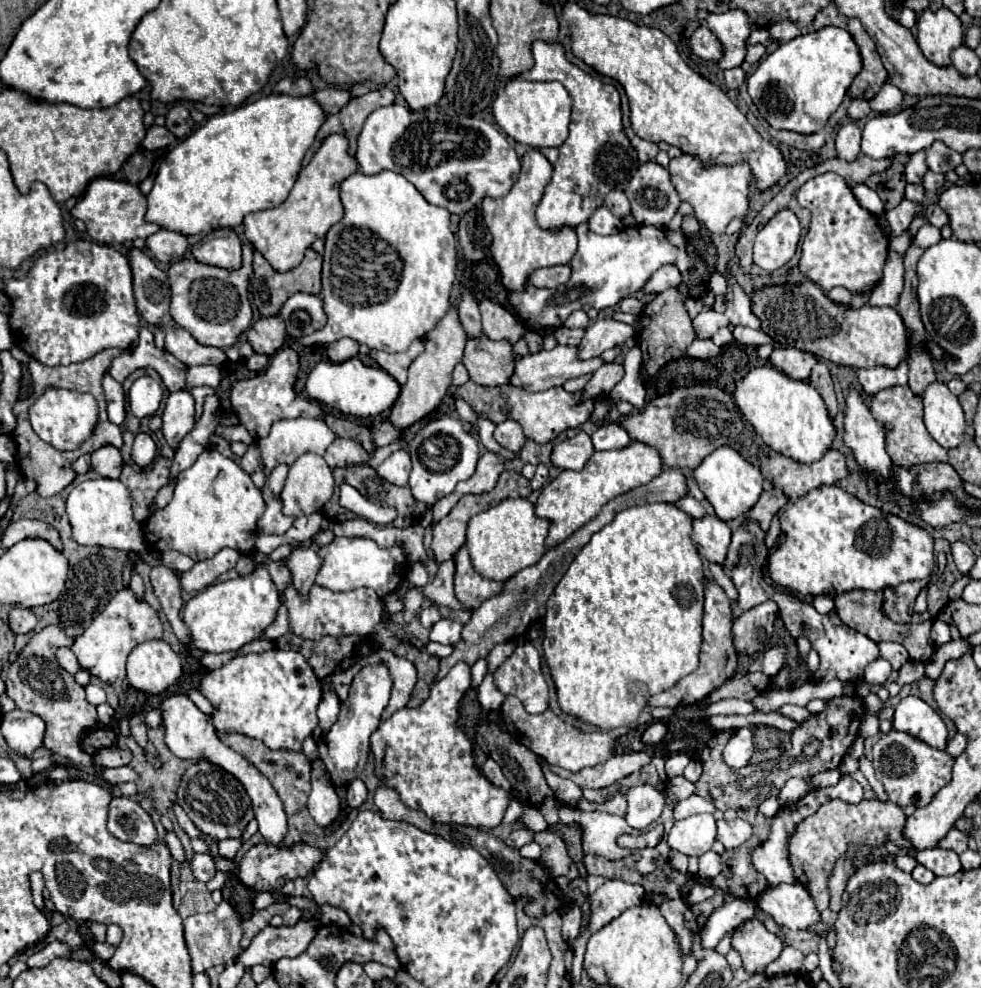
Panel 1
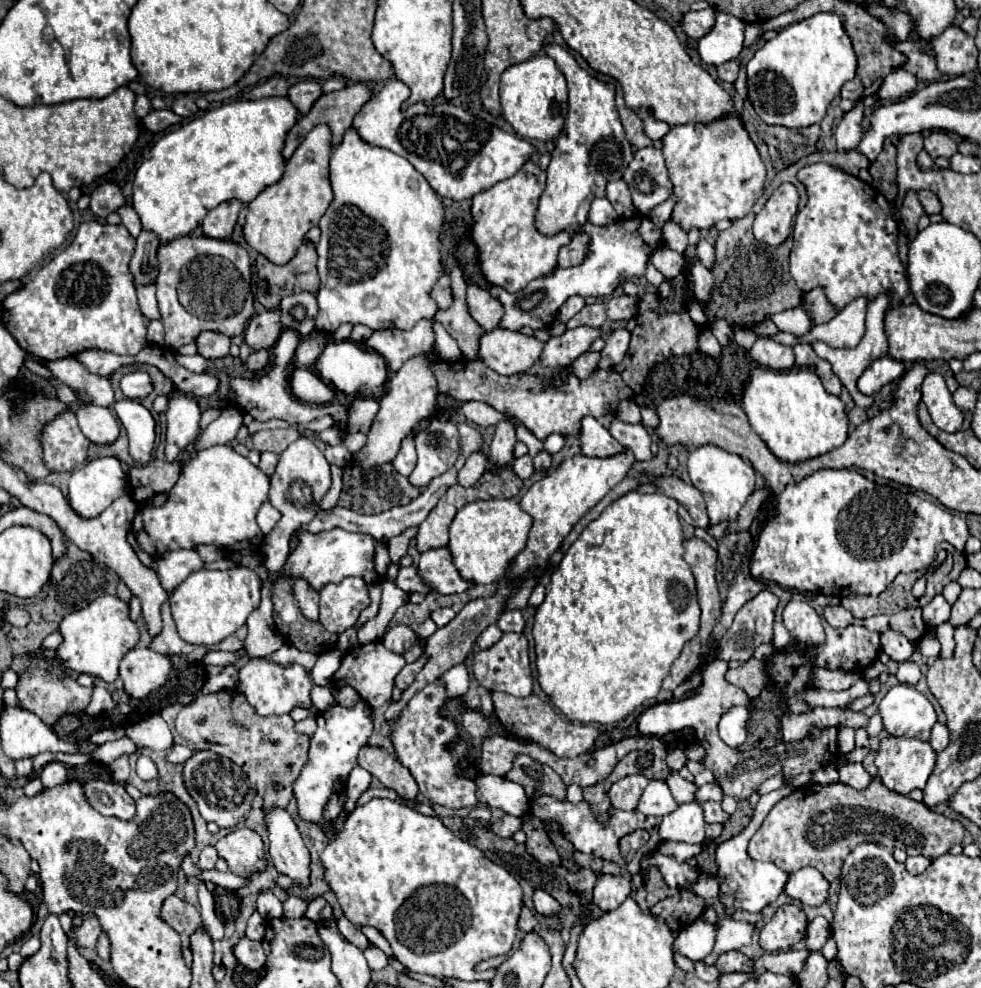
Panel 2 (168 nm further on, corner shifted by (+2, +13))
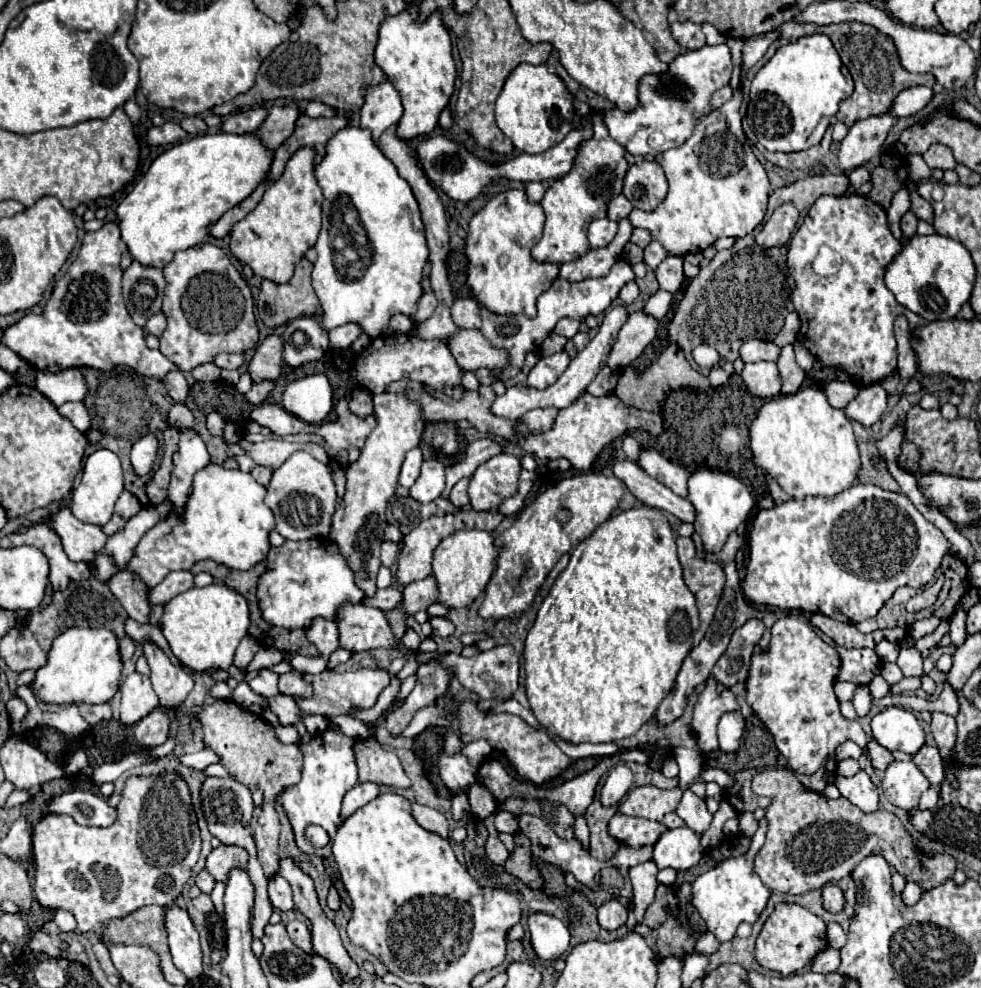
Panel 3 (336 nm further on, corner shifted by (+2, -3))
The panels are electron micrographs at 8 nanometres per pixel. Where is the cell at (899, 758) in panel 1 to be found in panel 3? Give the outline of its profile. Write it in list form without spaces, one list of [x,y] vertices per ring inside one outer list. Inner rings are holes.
[[[902,760],[902,762],[892,762],[890,768],[886,770],[886,776],[882,780],[882,788],[886,798],[904,810],[912,810],[918,806],[918,798],[922,792],[930,788],[928,778],[912,768],[912,760]]]

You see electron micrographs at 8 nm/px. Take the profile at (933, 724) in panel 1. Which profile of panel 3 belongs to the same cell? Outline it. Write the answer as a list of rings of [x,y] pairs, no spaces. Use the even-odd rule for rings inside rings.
[[[886,708],[872,718],[872,736],[886,750],[900,750],[914,756],[924,746],[924,730],[908,708]]]

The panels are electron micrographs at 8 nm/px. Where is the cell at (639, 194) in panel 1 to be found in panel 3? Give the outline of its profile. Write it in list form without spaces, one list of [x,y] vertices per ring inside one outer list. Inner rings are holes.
[[[642,160],[630,166],[624,178],[624,196],[634,208],[652,212],[668,194],[668,182],[658,162]]]

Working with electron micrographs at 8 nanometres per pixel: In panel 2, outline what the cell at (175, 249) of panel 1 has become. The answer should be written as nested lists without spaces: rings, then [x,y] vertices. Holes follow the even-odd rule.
[[[142,232],[136,238],[136,248],[130,260],[130,274],[136,286],[154,284],[158,274],[158,260],[156,260],[158,246],[160,242],[152,232]]]

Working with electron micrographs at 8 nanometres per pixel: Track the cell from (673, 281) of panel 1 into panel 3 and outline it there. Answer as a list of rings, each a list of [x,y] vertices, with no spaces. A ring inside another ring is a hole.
[[[668,256],[658,268],[656,268],[656,280],[662,290],[666,292],[678,292],[684,284],[684,272],[682,272],[682,258]]]

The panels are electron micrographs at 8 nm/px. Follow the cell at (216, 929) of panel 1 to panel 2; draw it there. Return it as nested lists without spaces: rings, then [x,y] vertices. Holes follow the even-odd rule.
[[[168,896],[160,908],[160,918],[164,922],[168,922],[168,926],[172,926],[178,934],[180,934],[180,948],[182,948],[182,956],[184,956],[184,962],[188,964],[188,967],[192,965],[192,952],[188,948],[188,938],[190,934],[202,926],[202,918],[200,918],[200,912],[198,908],[194,908],[192,904],[180,900],[178,896]]]

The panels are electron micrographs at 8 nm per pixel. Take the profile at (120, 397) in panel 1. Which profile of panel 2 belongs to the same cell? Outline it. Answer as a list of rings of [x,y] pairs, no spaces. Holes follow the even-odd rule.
[[[72,356],[48,362],[46,368],[52,372],[54,378],[58,378],[60,384],[74,390],[84,402],[90,402],[96,406],[112,406],[114,404],[114,392],[112,392],[110,380],[90,374]]]

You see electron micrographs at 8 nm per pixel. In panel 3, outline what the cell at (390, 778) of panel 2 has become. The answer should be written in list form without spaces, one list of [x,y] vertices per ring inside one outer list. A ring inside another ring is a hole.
[[[374,738],[356,740],[356,762],[360,782],[376,782],[400,790],[410,788],[410,778],[404,774],[396,754],[382,750]]]

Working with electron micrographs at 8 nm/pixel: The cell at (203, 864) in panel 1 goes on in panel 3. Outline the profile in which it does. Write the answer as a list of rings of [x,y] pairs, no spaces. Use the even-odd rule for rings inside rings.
[[[204,868],[204,870],[200,870],[200,874],[196,876],[196,886],[198,886],[202,892],[212,892],[214,884],[216,884],[214,876],[212,876],[206,868]]]

